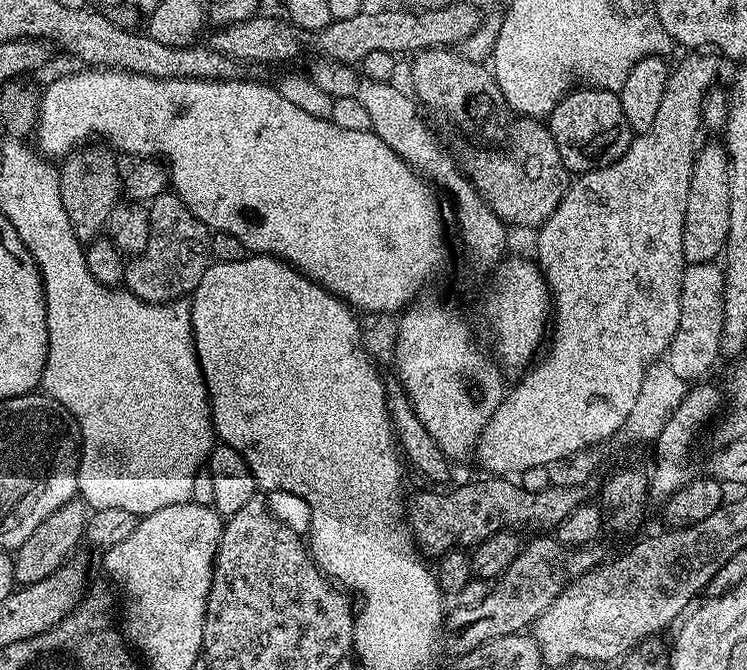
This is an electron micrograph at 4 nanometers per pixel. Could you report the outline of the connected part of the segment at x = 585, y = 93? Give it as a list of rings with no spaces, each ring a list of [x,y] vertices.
[[[577,87],[561,98],[558,106],[547,117],[546,127],[562,154],[562,162],[569,173],[583,174],[592,171],[601,163],[600,155],[616,140],[617,153],[624,153],[634,139],[634,133],[628,127],[626,114],[622,114],[622,102],[615,92],[601,88]]]

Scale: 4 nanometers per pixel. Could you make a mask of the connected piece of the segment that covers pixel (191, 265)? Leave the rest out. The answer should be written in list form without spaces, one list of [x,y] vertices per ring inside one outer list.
[[[172,190],[150,201],[148,221],[150,238],[146,242],[146,250],[142,250],[139,256],[131,257],[126,268],[130,290],[151,304],[183,300],[196,291],[198,282],[202,282],[202,274],[206,274],[206,270],[214,263],[211,250],[213,233]]]

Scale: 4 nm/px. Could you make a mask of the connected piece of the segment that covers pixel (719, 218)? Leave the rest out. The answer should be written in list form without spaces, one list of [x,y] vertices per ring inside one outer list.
[[[708,144],[696,153],[696,161],[692,164],[690,178],[690,194],[686,198],[686,218],[682,230],[682,254],[685,265],[710,264],[717,259],[716,255],[725,251],[730,230],[730,161],[725,145]]]

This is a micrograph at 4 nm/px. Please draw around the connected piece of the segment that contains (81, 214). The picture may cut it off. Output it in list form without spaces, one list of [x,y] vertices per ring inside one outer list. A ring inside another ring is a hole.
[[[81,147],[71,153],[59,165],[60,189],[62,190],[62,206],[66,206],[66,214],[70,214],[70,226],[74,226],[74,234],[80,243],[87,246],[97,239],[107,229],[108,219],[112,209],[122,200],[122,168],[116,165],[116,160],[104,148]]]

